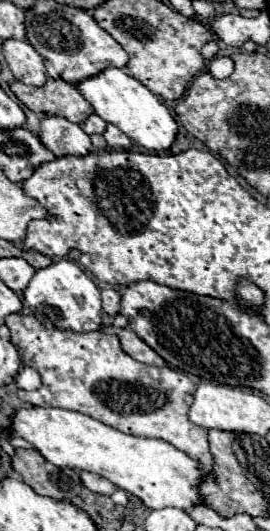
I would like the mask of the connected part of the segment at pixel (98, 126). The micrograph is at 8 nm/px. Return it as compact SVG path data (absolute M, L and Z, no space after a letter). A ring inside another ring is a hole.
M93 114L93 116L89 116L83 124L81 124L81 128L91 136L91 134L103 134L103 130L105 130L105 126L107 126L107 122L103 120L103 118L99 118L97 114Z

